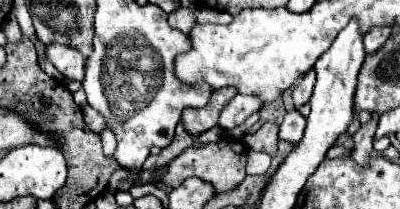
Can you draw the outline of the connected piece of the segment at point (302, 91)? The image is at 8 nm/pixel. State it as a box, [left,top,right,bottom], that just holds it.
[293,71,315,107]

